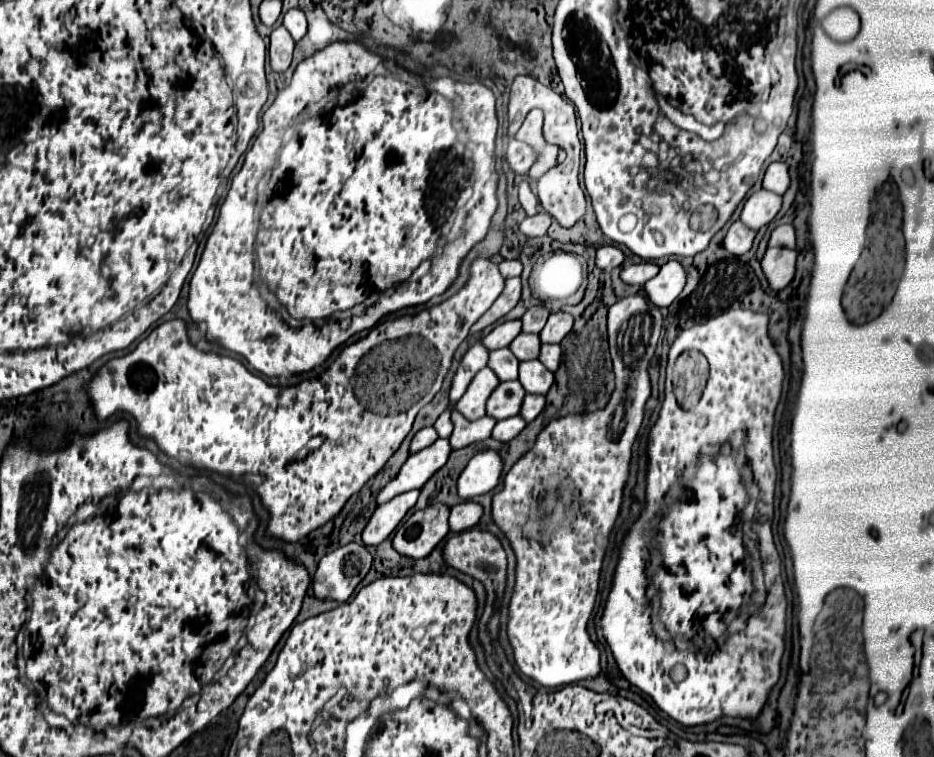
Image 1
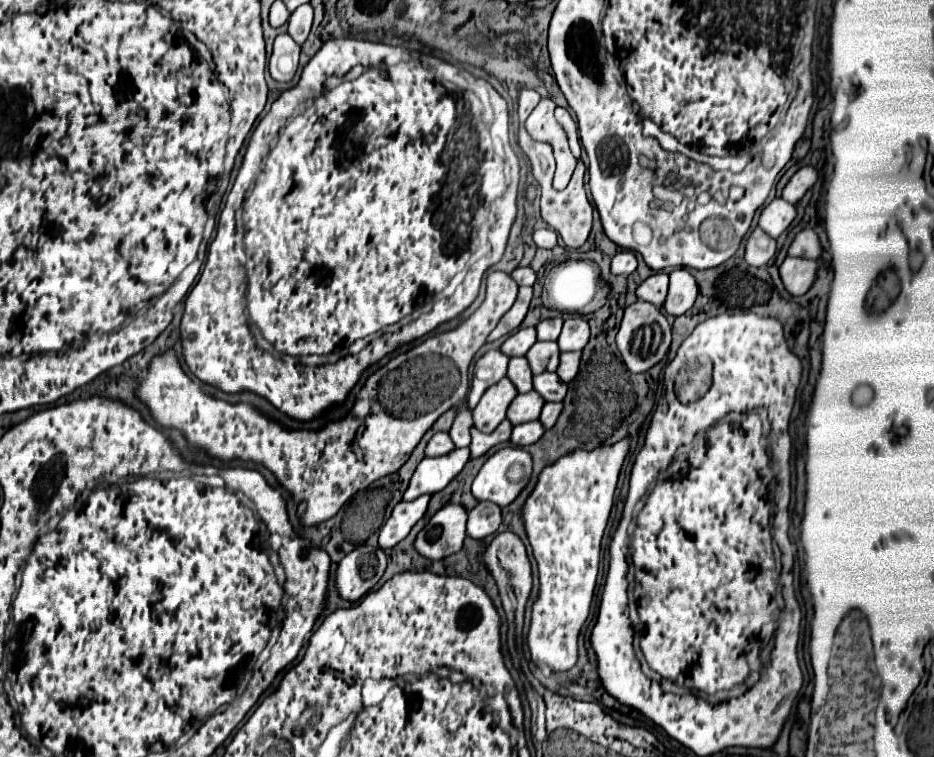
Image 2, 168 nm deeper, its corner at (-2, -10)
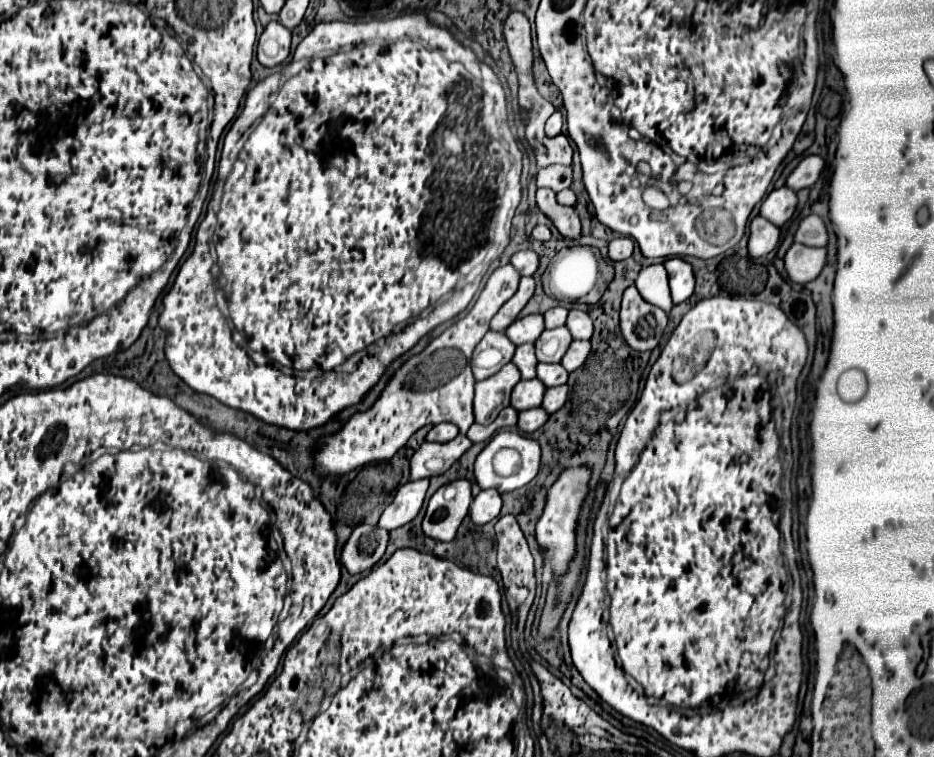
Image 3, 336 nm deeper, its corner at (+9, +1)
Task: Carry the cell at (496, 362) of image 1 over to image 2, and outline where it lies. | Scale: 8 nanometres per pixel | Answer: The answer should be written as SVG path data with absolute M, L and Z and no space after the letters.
M512 358L508 366L508 378L514 382L518 392L532 390L532 370L526 358Z

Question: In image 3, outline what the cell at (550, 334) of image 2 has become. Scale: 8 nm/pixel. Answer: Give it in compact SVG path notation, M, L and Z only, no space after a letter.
M553 307L549 309L543 317L545 317L545 329L555 329L565 325L565 317L567 317L567 309L565 307Z

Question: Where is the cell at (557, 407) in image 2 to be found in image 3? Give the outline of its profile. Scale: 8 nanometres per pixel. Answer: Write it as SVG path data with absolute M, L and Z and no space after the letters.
M567 385L545 389L545 395L543 395L543 403L541 403L541 407L543 407L547 413L555 413L555 411L565 403L567 391L569 391Z

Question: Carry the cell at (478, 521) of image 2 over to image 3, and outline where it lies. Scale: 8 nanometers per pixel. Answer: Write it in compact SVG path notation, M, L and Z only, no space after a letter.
M485 489L481 491L469 505L469 517L475 525L485 525L489 521L493 521L495 517L499 517L501 511L501 495L497 493L497 489Z

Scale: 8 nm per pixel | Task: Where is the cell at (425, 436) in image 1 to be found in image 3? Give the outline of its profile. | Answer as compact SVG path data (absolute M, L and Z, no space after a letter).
M439 423L439 425L433 425L433 429L427 433L425 441L439 441L439 443L447 443L449 439L457 437L457 427L451 425L451 423Z

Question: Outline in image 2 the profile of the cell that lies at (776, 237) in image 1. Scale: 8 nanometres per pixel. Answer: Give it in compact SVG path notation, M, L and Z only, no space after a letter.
M802 230L792 246L788 248L788 256L804 256L804 258L812 258L818 260L822 256L822 246L820 246L820 238L814 230Z

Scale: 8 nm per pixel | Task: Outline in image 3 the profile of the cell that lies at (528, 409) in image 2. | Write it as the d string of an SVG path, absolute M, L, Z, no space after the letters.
M537 379L519 381L511 393L511 407L517 411L539 407L543 393L545 393L545 387L541 385L541 381L537 381Z

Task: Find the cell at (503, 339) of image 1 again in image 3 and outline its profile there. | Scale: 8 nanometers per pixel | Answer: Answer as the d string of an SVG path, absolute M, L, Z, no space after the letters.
M527 315L527 317L521 317L521 319L513 321L505 329L505 335L509 337L511 343L523 345L523 343L533 343L541 335L543 329L545 329L543 315Z

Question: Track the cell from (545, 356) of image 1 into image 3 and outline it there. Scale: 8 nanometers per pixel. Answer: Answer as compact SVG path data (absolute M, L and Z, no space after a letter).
M571 341L567 353L561 359L561 365L565 365L565 369L571 373L575 369L579 369L585 363L585 357L589 355L589 341Z

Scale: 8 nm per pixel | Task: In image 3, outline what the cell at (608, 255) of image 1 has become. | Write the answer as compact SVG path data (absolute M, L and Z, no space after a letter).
M619 237L609 241L609 259L611 261L623 261L627 257L631 257L633 253L633 241L627 237Z

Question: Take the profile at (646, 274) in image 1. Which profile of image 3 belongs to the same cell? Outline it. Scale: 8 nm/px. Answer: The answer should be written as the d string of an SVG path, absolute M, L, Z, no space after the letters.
M649 265L643 267L635 279L635 287L641 293L641 297L647 303L653 303L661 307L663 311L671 311L673 301L669 295L669 285L667 285L667 271L663 265Z

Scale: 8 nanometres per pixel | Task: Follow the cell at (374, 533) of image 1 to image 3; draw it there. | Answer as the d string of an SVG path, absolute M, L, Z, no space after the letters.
M429 479L407 481L405 485L401 485L395 493L395 499L381 513L377 527L393 531L393 529L403 527L405 523L413 521L423 505L427 487L429 487Z

